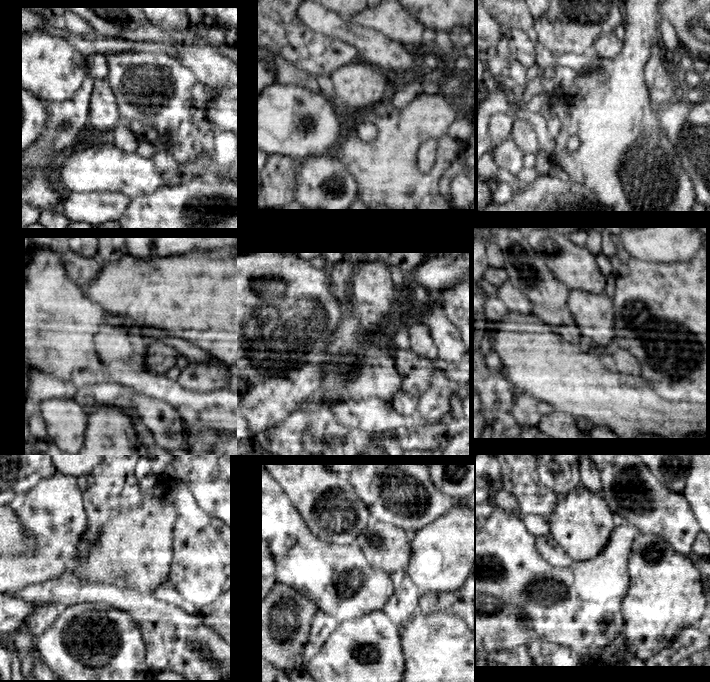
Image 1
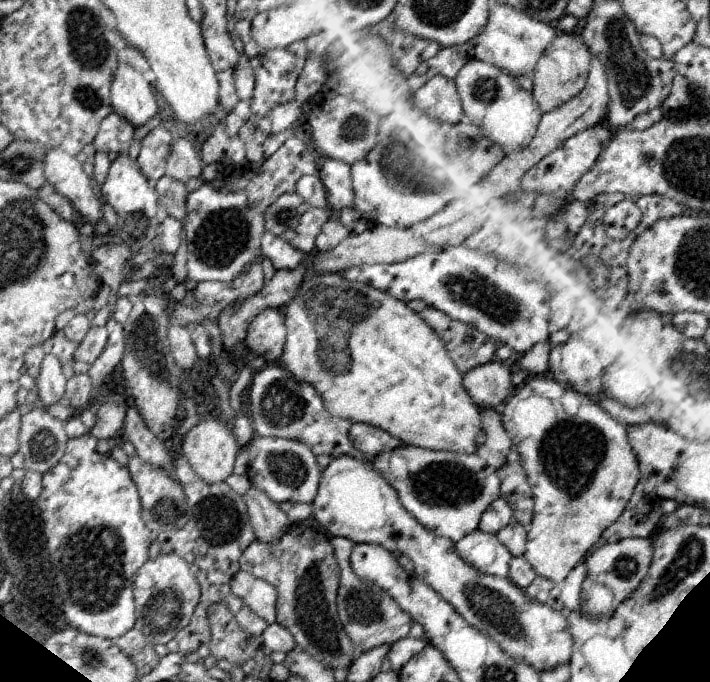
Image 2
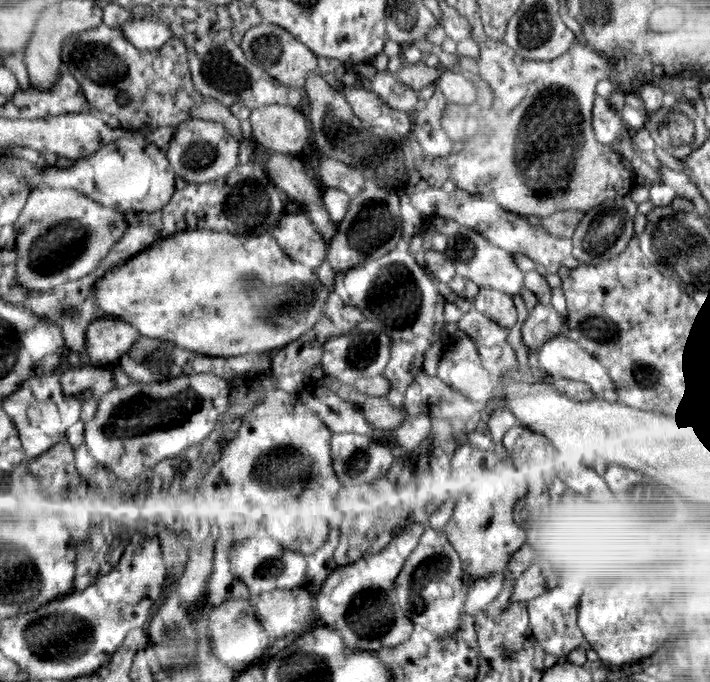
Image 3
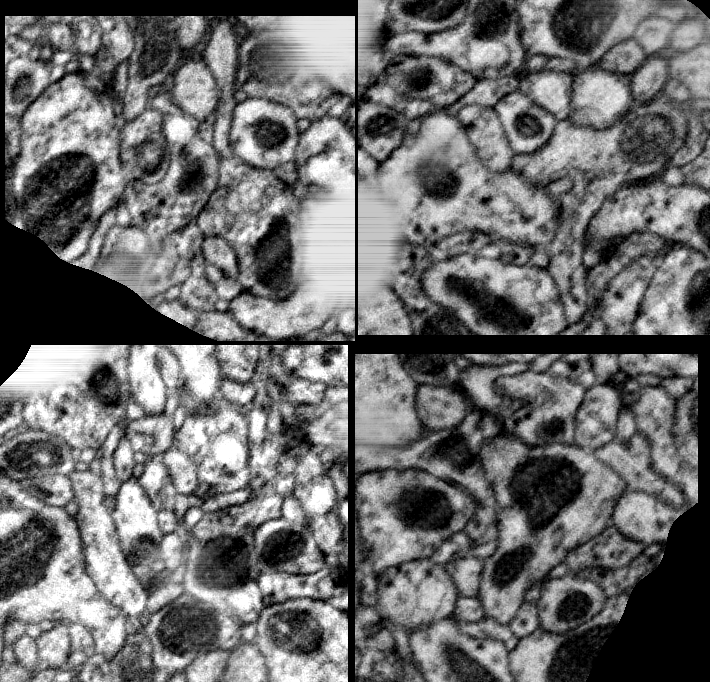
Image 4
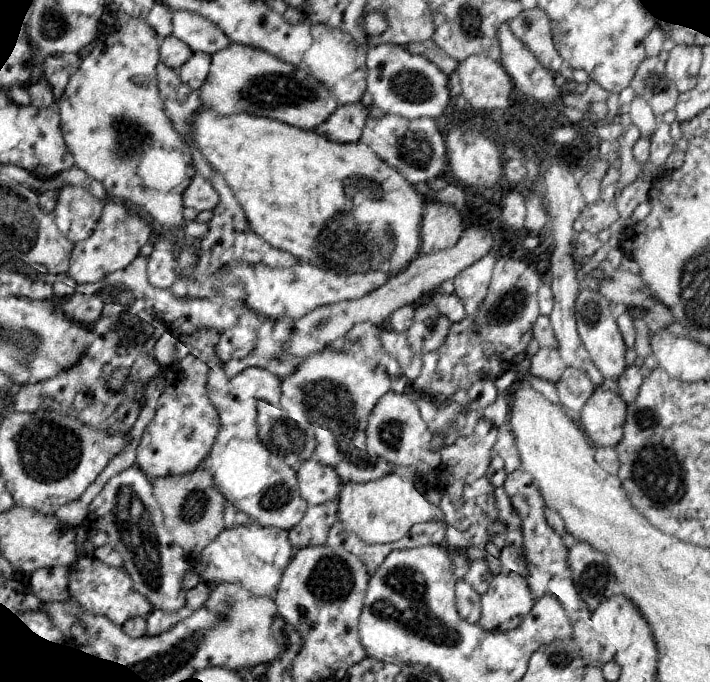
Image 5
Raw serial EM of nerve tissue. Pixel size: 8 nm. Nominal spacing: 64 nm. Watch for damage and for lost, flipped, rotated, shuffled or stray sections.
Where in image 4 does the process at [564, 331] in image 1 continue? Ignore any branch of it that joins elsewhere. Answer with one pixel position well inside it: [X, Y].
[157, 483]

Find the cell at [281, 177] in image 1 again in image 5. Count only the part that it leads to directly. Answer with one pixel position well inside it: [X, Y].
[346, 125]

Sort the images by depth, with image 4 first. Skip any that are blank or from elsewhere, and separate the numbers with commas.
4, 3, 2, 5, 1

